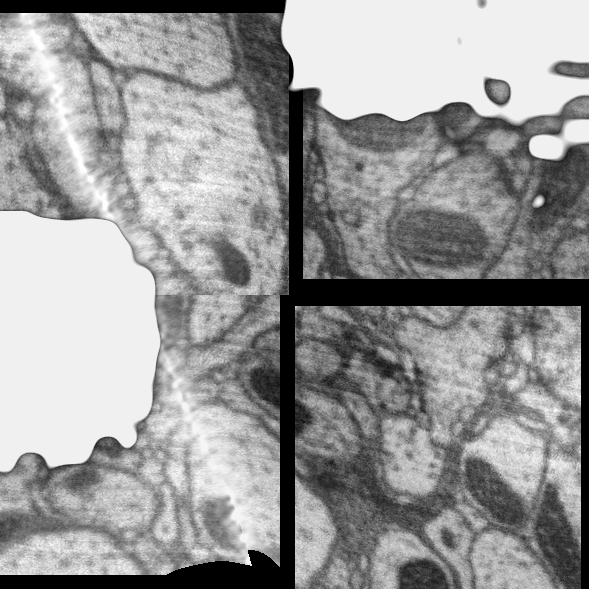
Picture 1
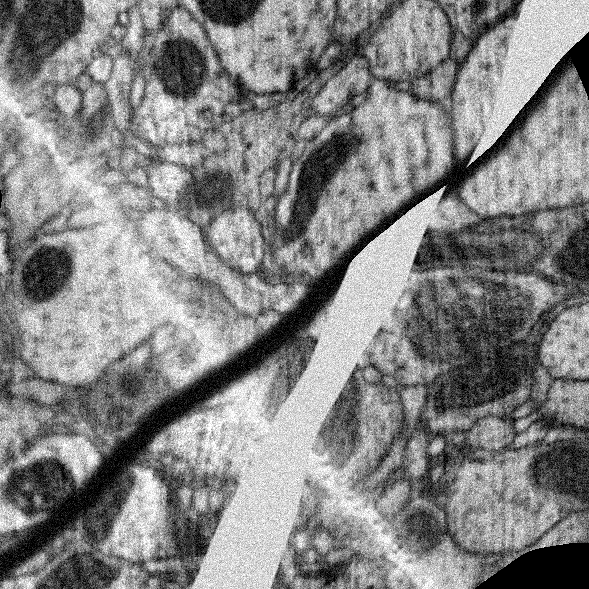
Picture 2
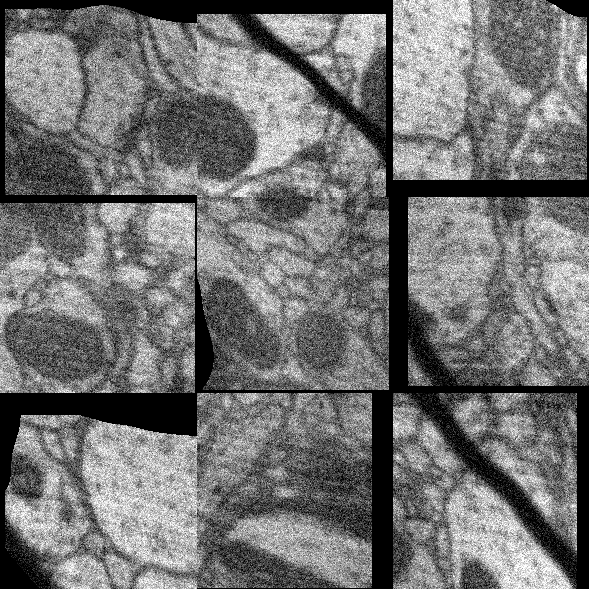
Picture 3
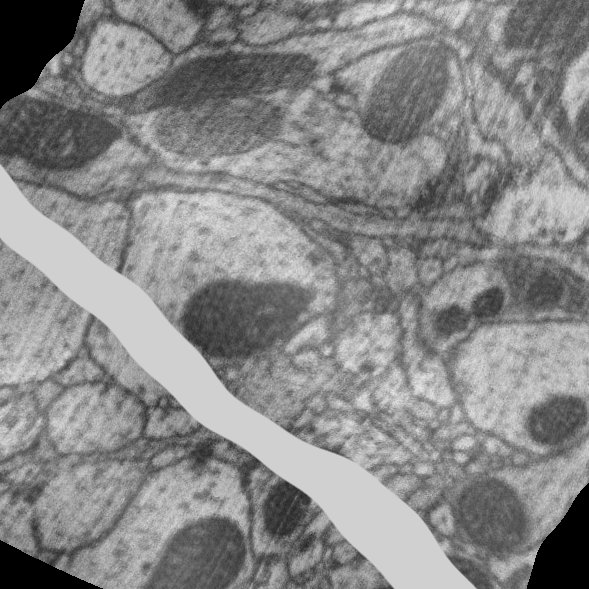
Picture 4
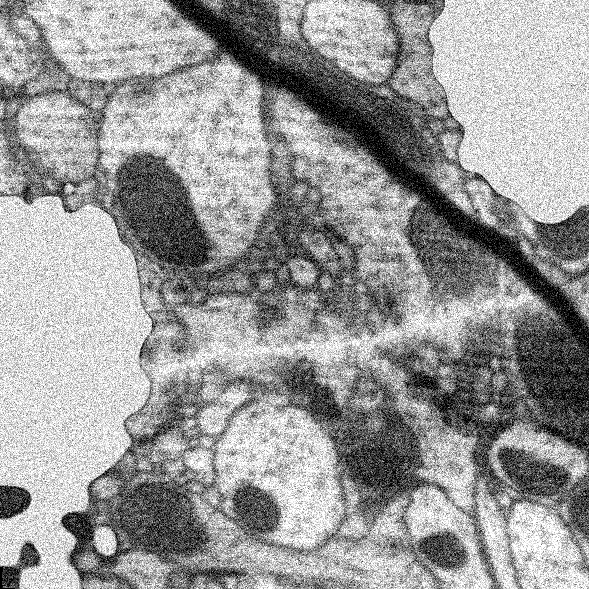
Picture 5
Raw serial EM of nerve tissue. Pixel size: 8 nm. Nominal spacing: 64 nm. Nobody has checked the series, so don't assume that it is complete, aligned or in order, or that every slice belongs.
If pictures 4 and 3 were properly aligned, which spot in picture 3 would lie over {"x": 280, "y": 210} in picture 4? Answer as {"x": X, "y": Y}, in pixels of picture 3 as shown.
{"x": 493, "y": 265}

